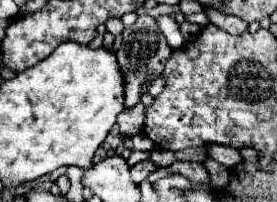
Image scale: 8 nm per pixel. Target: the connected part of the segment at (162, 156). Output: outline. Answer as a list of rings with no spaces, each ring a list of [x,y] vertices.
[[[157,147],[157,149],[151,151],[149,161],[151,161],[155,167],[167,167],[167,165],[173,165],[173,161],[175,161],[175,153],[169,151],[169,149]]]

